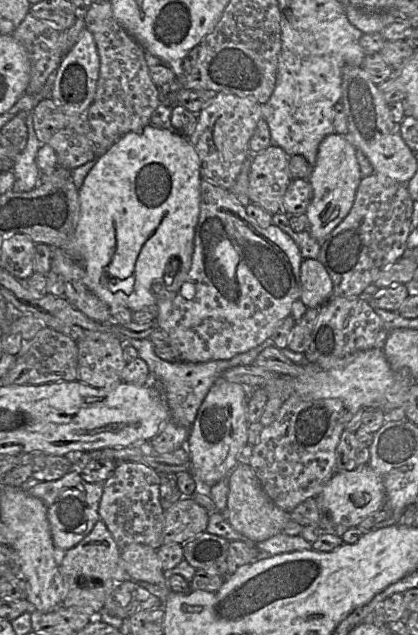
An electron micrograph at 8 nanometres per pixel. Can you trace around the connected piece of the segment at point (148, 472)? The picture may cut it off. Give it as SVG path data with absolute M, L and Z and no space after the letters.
M117 463L113 474L104 483L98 513L120 549L131 544L144 544L159 549L163 545L164 527L160 475L142 463Z

